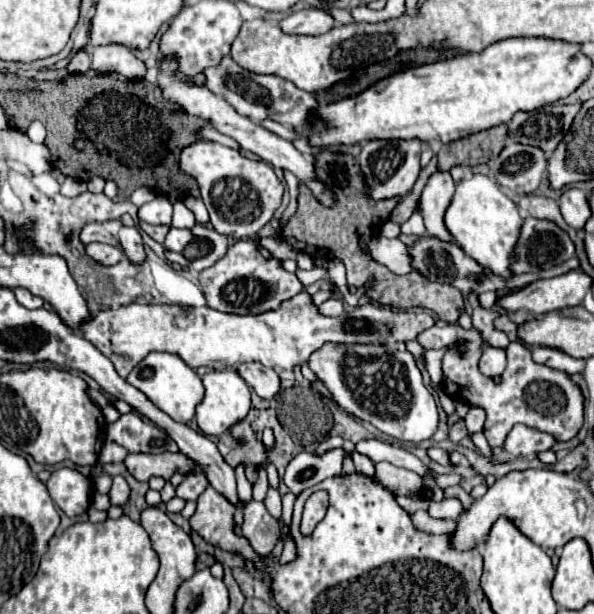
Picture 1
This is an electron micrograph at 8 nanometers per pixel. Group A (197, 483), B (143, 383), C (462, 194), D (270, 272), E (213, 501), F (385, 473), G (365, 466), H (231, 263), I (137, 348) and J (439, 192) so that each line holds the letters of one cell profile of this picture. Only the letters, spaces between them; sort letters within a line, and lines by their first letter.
A
B
C
D H
E
F
G
I
J

